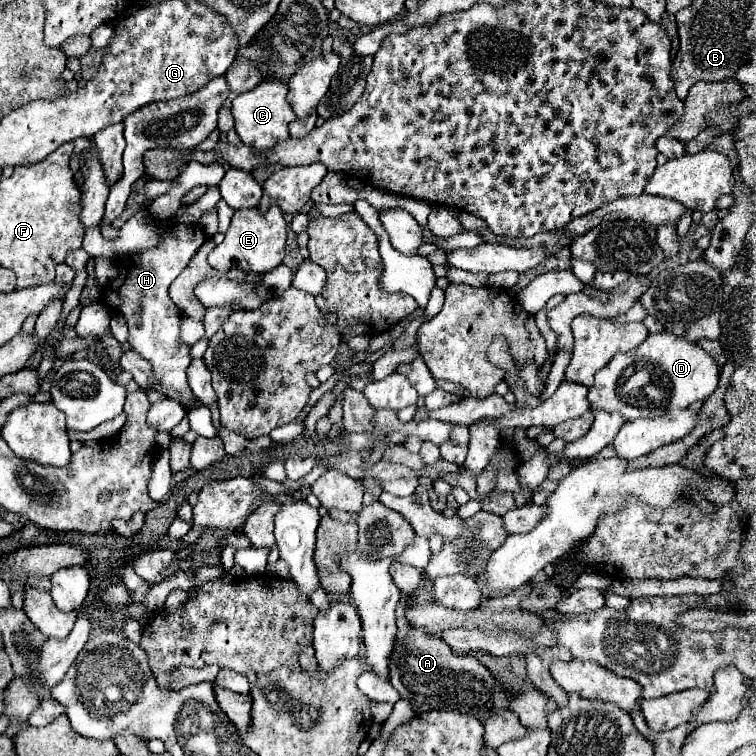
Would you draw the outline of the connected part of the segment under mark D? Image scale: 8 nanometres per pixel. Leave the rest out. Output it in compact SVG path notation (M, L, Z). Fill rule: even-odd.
M659 332L649 334L649 338L639 348L615 354L611 362L597 372L593 386L589 386L587 400L591 408L619 412L625 420L653 418L667 414L673 408L687 408L697 400L707 400L715 392L717 382L719 366L703 348L669 332ZM631 364L635 368L635 374L623 382L621 378L625 374L625 368Z

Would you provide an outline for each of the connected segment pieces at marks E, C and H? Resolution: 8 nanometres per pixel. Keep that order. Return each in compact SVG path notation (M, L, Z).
M271 206L265 214L261 214L257 208L235 210L225 240L219 246L215 246L215 250L209 254L209 264L219 272L239 268L245 272L265 274L283 262L285 242L287 242L287 224L283 220L283 212L277 206Z
M263 80L255 90L245 92L233 100L233 118L235 118L235 130L241 136L243 144L253 148L257 154L267 154L277 142L287 140L287 124L293 122L297 116L291 110L291 104L287 102L287 84L283 82L273 82L273 80Z
M175 224L173 228L167 230L167 234L163 234L163 240L157 248L145 250L145 254L135 254L133 262L127 262L127 266L121 268L117 280L111 284L113 292L107 292L107 304L113 306L121 316L125 316L129 324L127 342L137 354L141 354L147 362L151 362L161 392L177 402L181 402L179 398L181 394L193 396L185 374L191 364L191 354L189 354L191 346L185 346L179 338L179 326L183 314L171 302L167 290L169 284L189 264L189 260L205 240L207 238L199 226Z

